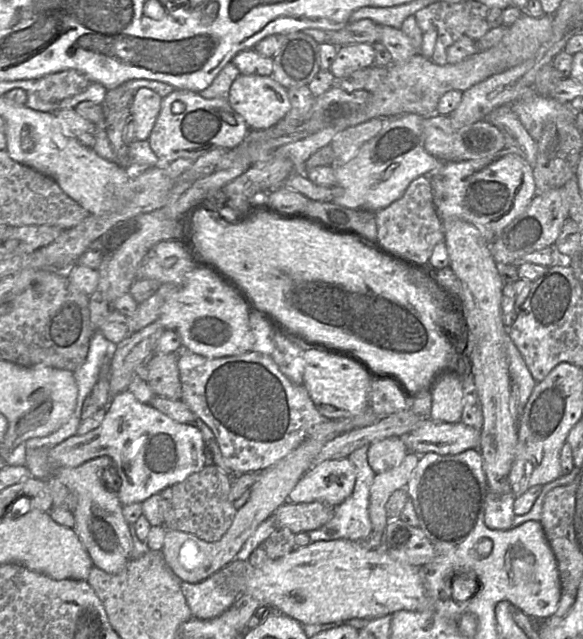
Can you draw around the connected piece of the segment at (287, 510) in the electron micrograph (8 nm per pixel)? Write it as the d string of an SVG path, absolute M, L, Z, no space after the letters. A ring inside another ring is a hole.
M320 501L294 504L283 503L271 516L278 528L286 528L295 534L309 532L324 526L333 516L335 507Z

